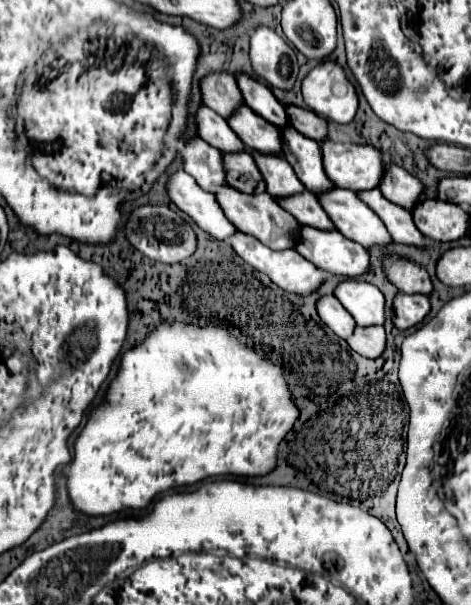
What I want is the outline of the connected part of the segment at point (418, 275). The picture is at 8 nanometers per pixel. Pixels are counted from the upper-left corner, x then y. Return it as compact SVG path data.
M401 257L385 259L385 273L387 273L389 281L401 293L431 295L431 291L433 291L433 285L431 285L427 271L409 259L401 259Z

